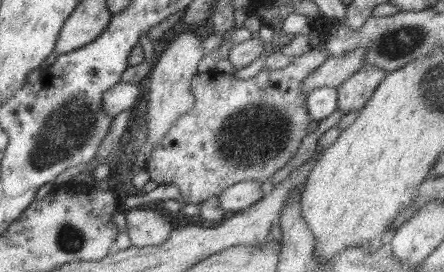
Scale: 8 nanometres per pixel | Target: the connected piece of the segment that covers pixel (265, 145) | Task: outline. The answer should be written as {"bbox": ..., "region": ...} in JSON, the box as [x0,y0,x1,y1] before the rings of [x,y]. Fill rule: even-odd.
{"bbox":[145,48,326,204],"region":[[[311,48],[304,54],[295,56],[291,63],[281,69],[270,70],[263,67],[247,79],[238,79],[234,74],[216,69],[195,74],[190,81],[194,104],[187,113],[180,115],[172,123],[163,140],[151,150],[145,165],[149,177],[158,184],[175,184],[185,204],[200,204],[208,197],[218,196],[226,187],[245,180],[262,181],[267,188],[270,175],[293,157],[302,138],[309,134],[307,124],[312,119],[300,87],[302,79],[326,59],[324,49]]]}

